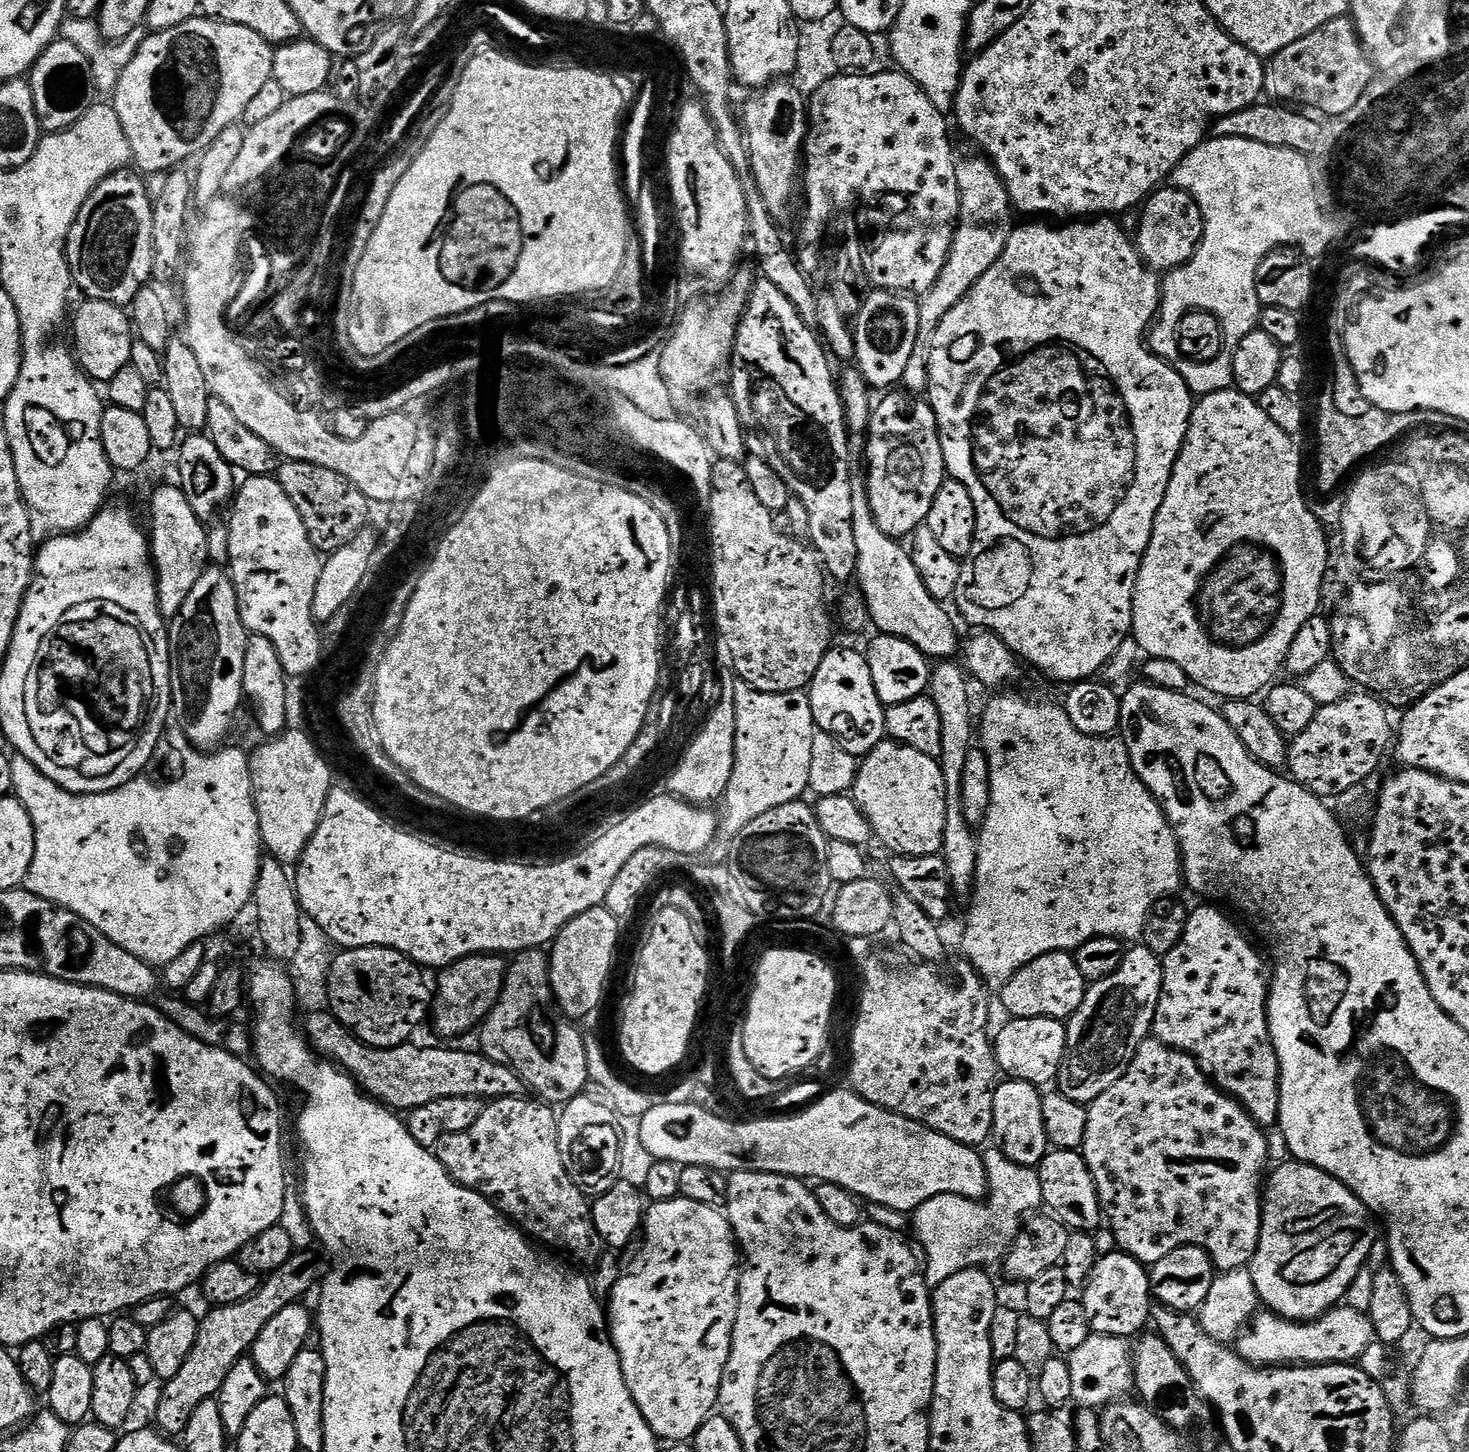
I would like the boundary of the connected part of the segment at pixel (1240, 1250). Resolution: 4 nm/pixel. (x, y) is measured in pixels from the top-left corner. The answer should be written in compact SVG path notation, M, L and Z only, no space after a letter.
M1149 1038L1138 1046L1130 1066L1102 1094L1097 1100L1087 1105L1088 1117L1086 1118L1086 1138L1082 1155L1090 1174L1096 1183L1100 1207L1106 1224L1112 1227L1112 1236L1116 1239L1115 1247L1128 1256L1133 1256L1139 1264L1151 1266L1166 1258L1170 1250L1178 1250L1181 1246L1198 1246L1210 1254L1220 1272L1229 1272L1239 1268L1248 1268L1252 1262L1252 1256L1258 1246L1260 1237L1260 1210L1262 1207L1262 1185L1266 1180L1268 1164L1268 1140L1265 1129L1252 1121L1252 1116L1247 1110L1232 1097L1221 1092L1208 1076L1198 1066L1193 1056L1187 1056L1185 1052L1174 1050L1166 1046L1162 1041Z

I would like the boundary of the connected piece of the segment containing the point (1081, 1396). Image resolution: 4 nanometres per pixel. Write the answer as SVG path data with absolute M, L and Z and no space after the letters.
M1098 1336L1086 1338L1085 1344L1078 1350L1067 1353L1070 1366L1070 1379L1074 1385L1073 1401L1084 1410L1100 1410L1117 1403L1127 1392L1136 1387L1134 1366L1132 1365L1133 1345L1123 1336Z

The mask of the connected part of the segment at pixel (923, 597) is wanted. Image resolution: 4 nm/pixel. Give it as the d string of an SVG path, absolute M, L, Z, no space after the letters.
M855 366L845 367L846 369L840 376L838 376L838 387L840 390L840 400L844 406L844 419L847 422L847 428L849 432L848 444L847 444L847 468L850 470L850 494L851 494L851 506L853 507L853 513L851 520L854 522L854 544L857 547L858 562L856 563L855 579L858 590L863 596L865 602L867 602L869 621L871 625L881 634L894 637L905 638L908 642L913 642L914 646L920 650L924 656L927 656L930 660L950 660L960 648L960 637L958 638L958 632L956 626L948 614L946 607L941 601L935 599L920 576L920 572L916 568L916 564L913 562L911 553L907 550L907 547L900 546L901 544L895 537L888 536L881 527L878 526L877 520L873 516L873 511L870 510L869 494L868 494L868 478L866 469L866 449L867 449L867 437L865 434L868 431L869 418L871 416L872 409L872 395L871 389L865 382L863 374L859 368Z

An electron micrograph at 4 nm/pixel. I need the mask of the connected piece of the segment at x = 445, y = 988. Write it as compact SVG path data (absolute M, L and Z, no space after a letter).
M485 954L467 956L443 969L439 973L440 981L434 984L434 999L430 1005L430 1024L436 1027L437 1034L452 1042L455 1036L464 1036L471 1028L479 1029L502 994L508 965L503 955Z

